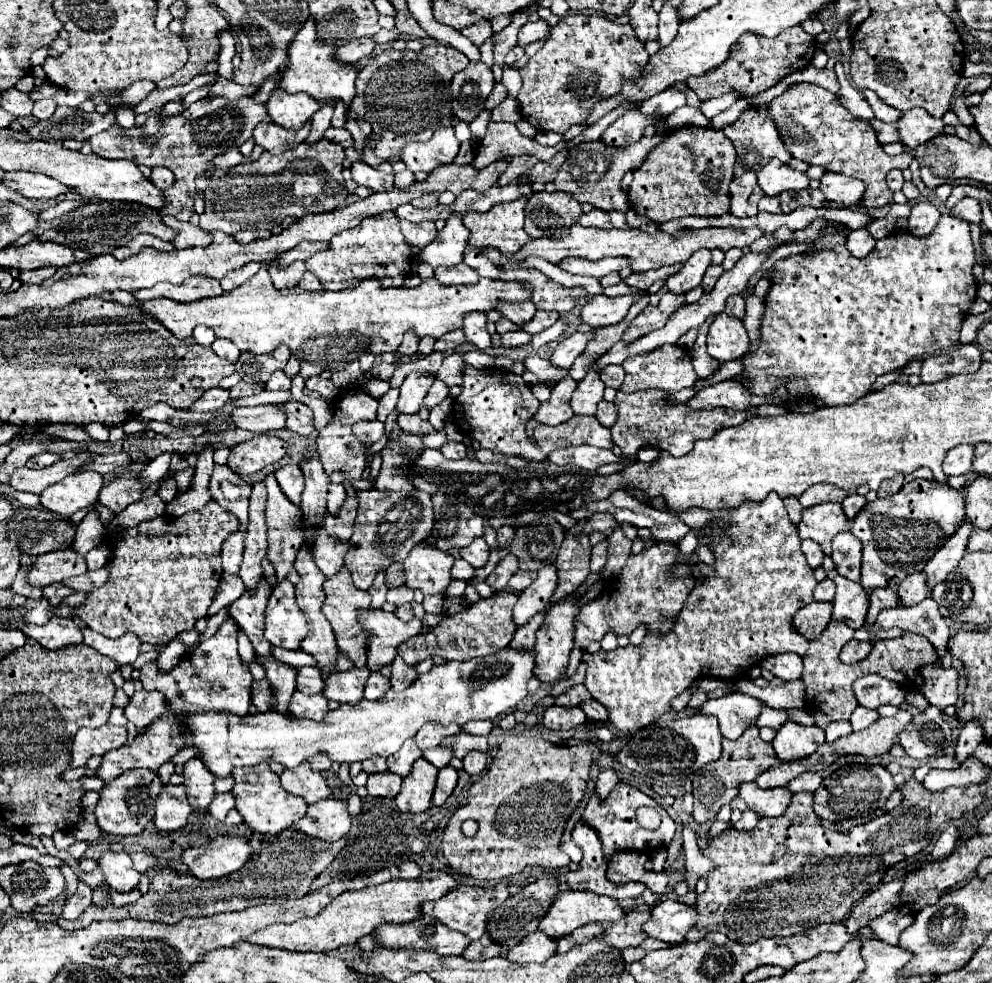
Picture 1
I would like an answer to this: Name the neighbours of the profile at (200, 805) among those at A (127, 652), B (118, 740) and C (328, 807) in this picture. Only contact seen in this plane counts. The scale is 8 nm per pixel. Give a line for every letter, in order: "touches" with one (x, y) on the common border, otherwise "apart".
A: apart
B: apart
C: apart

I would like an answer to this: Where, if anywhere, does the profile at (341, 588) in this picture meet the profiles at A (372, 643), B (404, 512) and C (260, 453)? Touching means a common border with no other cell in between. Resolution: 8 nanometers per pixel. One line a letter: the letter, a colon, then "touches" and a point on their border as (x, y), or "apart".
A: touches (363, 631)
B: touches (353, 580)
C: apart

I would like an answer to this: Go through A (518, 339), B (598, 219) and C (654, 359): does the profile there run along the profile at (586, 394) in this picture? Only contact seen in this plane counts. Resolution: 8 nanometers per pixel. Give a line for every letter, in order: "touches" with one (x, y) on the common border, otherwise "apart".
A: apart
B: apart
C: apart

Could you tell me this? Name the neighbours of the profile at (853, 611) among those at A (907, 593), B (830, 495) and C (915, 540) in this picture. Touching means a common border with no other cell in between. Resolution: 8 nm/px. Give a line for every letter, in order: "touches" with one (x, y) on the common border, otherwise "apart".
A: apart
B: apart
C: touches (863, 586)

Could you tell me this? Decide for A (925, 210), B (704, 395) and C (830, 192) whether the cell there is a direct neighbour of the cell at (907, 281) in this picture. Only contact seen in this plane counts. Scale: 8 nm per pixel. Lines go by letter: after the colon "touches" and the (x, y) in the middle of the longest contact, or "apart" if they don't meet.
A: touches (925, 234)
B: touches (746, 387)
C: apart

